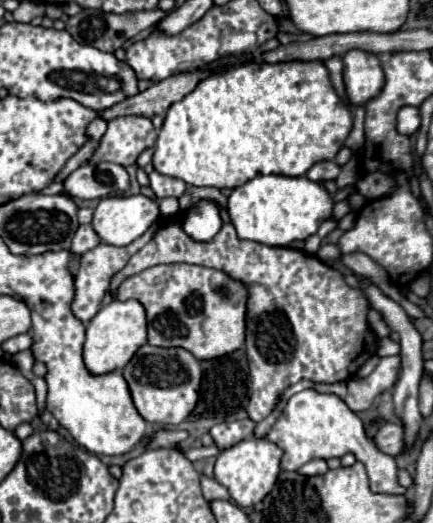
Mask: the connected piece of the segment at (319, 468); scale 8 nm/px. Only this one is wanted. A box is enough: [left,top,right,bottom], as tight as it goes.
[297,459,327,477]

